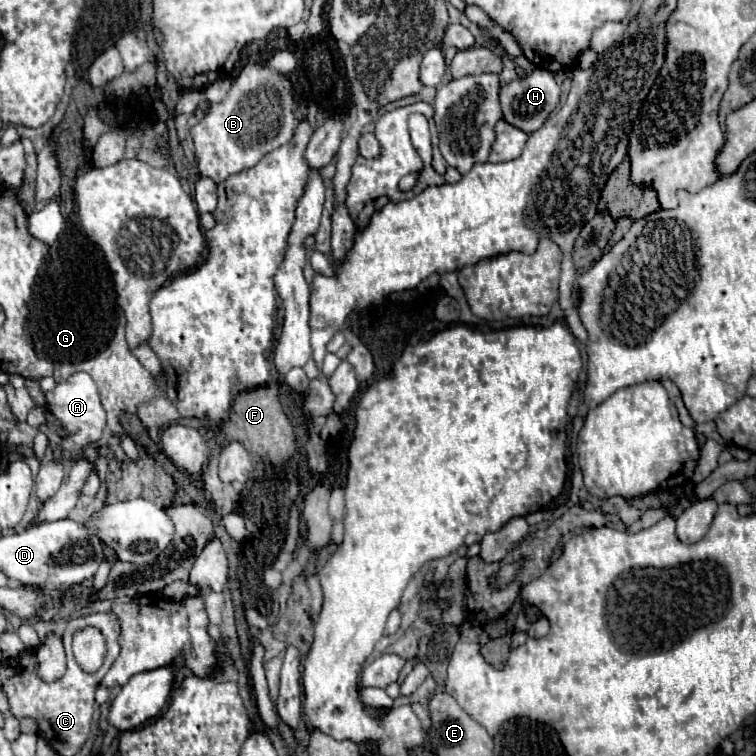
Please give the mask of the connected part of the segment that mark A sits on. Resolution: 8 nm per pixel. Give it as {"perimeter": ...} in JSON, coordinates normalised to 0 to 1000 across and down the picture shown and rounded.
{"perimeter":[[[98,492],[85,505],[74,508],[71,516],[61,521],[61,532],[66,545],[77,553],[82,566],[87,569],[87,577],[79,585],[79,595],[90,595],[98,608],[111,606],[111,595],[122,587],[127,587],[138,571],[140,563],[140,545],[132,534],[130,521],[124,521],[124,505],[116,500],[114,492]]]}

